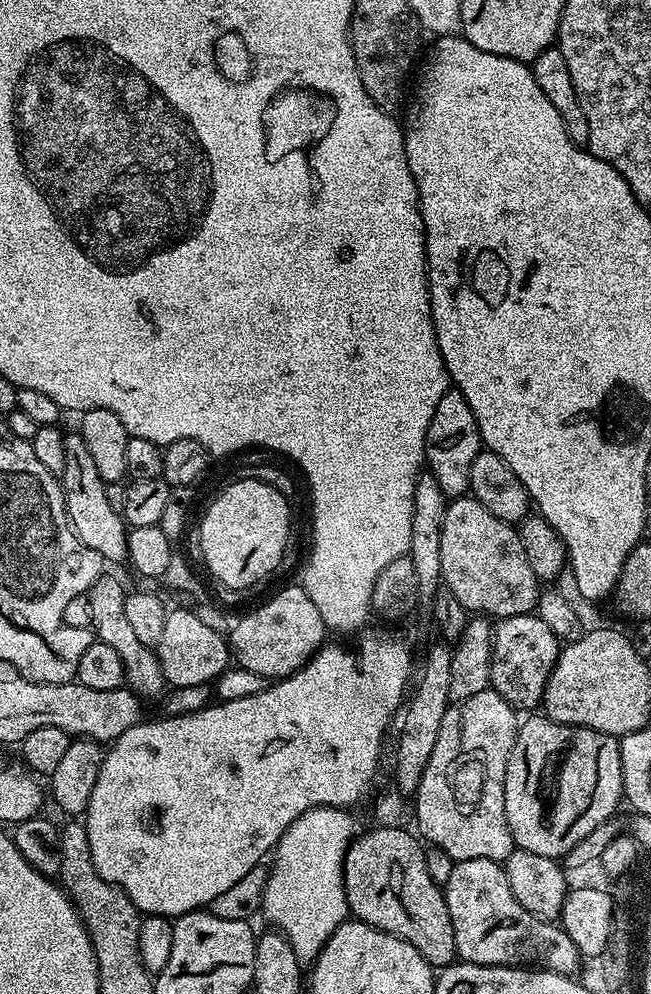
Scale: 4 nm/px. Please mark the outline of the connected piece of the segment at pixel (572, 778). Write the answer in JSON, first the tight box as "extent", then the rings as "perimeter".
{"extent":[504,714,624,861],"perimeter":[[[532,714],[528,721],[516,730],[516,741],[510,750],[510,758],[504,775],[504,801],[506,822],[512,835],[512,843],[530,854],[542,854],[559,861],[590,830],[609,823],[616,807],[622,804],[624,783],[620,742],[615,736],[595,732],[592,728],[579,728],[576,724],[559,724],[543,714]]]}

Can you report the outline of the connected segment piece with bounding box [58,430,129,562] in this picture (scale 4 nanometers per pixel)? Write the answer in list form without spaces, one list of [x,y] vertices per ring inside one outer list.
[[[79,431],[64,432],[64,445],[66,446],[66,470],[58,478],[64,490],[64,505],[68,520],[76,531],[76,536],[90,550],[98,550],[98,554],[105,562],[128,559],[128,530],[123,515],[114,513],[110,501],[106,499],[108,485],[98,474],[94,458],[90,450],[86,450],[86,442],[80,437]]]

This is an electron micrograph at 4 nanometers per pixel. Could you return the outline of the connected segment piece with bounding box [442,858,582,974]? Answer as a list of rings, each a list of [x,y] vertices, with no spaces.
[[[486,858],[455,861],[450,870],[450,878],[447,884],[443,885],[442,891],[446,906],[450,910],[450,922],[454,926],[456,955],[463,963],[503,968],[535,966],[540,970],[565,974],[575,973],[575,968],[582,963],[580,952],[574,942],[570,942],[559,923],[539,920],[524,909],[518,898],[514,898],[514,890],[510,890],[510,882],[506,882],[503,863]]]

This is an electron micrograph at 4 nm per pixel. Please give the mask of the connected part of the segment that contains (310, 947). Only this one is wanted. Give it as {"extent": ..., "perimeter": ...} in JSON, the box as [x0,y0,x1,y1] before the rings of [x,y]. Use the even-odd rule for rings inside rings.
{"extent":[262,808,354,962],"perimeter":[[[311,808],[289,826],[271,853],[262,916],[287,940],[301,962],[311,962],[330,934],[349,919],[344,889],[344,859],[354,839],[352,820],[343,808]]]}

